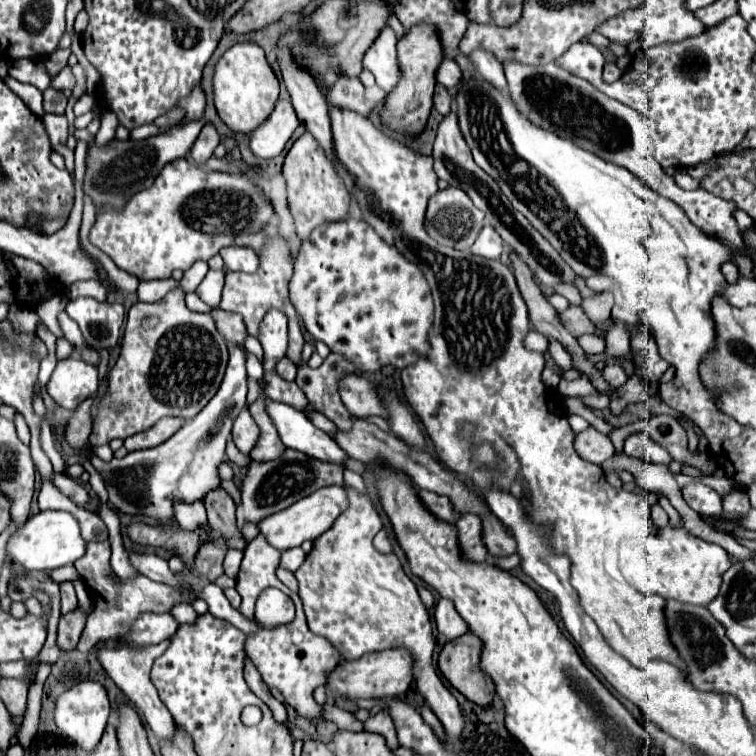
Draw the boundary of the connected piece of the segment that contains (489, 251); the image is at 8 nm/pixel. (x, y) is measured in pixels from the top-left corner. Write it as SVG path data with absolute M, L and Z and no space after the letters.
M483 228L481 234L479 234L479 238L475 240L475 244L471 246L471 252L477 254L477 256L481 254L485 258L499 258L501 250L503 250L499 246L501 246L499 234L493 228Z

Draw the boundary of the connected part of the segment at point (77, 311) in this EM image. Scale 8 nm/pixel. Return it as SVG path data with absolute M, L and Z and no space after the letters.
M79 296L69 300L67 314L79 324L87 342L103 348L113 348L119 340L125 308L119 302L97 302L95 298Z

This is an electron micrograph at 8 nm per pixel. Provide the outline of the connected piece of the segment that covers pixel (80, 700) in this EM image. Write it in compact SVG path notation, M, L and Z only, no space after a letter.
M79 682L71 688L67 688L65 692L61 692L55 700L55 726L65 732L81 750L85 750L87 754L93 754L93 750L97 748L101 734L105 730L107 718L111 712L111 704L107 698L105 688L99 682Z

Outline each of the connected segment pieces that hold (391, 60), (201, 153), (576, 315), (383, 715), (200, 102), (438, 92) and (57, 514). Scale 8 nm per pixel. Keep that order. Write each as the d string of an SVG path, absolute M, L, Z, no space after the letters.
M383 28L379 38L367 50L363 58L363 68L371 70L377 84L391 92L399 84L399 62L397 62L397 36L391 28Z
M207 122L205 128L203 128L203 132L199 134L195 146L191 148L189 158L191 158L197 166L205 166L205 162L213 156L213 150L217 148L217 144L219 144L219 134L217 134L215 126L213 126L211 122Z
M571 306L567 312L563 312L563 314L559 314L559 316L561 316L563 326L565 326L573 336L581 336L581 334L585 334L585 332L595 334L595 326L591 324L591 320L589 320L585 314L581 314L581 308L579 308L579 306Z
M379 712L377 716L369 718L365 722L365 730L367 732L379 732L379 734L383 734L391 750L397 746L397 734L395 734L395 728L393 728L393 720L389 718L387 712Z
M201 86L195 88L195 94L189 94L189 98L185 98L183 102L179 102L181 108L187 112L187 116L183 118L183 122L187 122L189 118L191 120L199 120L203 116L203 110L205 110L205 96L203 96L203 90Z
M437 86L437 88L435 88L433 104L435 104L435 110L437 110L441 116L447 116L447 114L451 112L451 96L449 96L449 92L447 92L443 86Z
M45 510L33 514L27 524L9 540L7 552L13 562L23 564L27 570L55 570L73 564L85 554L87 542L81 536L79 520L65 510Z

